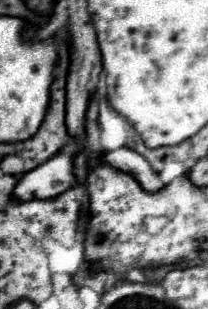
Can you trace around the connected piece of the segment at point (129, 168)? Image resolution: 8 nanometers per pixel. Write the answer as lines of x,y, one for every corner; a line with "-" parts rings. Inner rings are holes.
122,147
122,149
116,149
116,151
106,151
106,153
100,153
98,159
102,163
108,163
114,169
120,169
120,171
134,175
146,191
158,191
162,187
158,173
154,173
150,163
146,163
146,159
132,149

